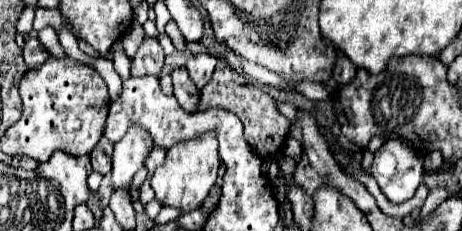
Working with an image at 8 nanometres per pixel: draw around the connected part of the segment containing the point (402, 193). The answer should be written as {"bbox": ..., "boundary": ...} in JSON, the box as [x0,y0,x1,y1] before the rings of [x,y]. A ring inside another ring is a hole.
{"bbox":[370,140,424,202],"boundary":[[[386,140],[374,154],[370,174],[384,196],[394,202],[406,202],[414,196],[424,174],[424,160],[414,152],[410,142]]]}

